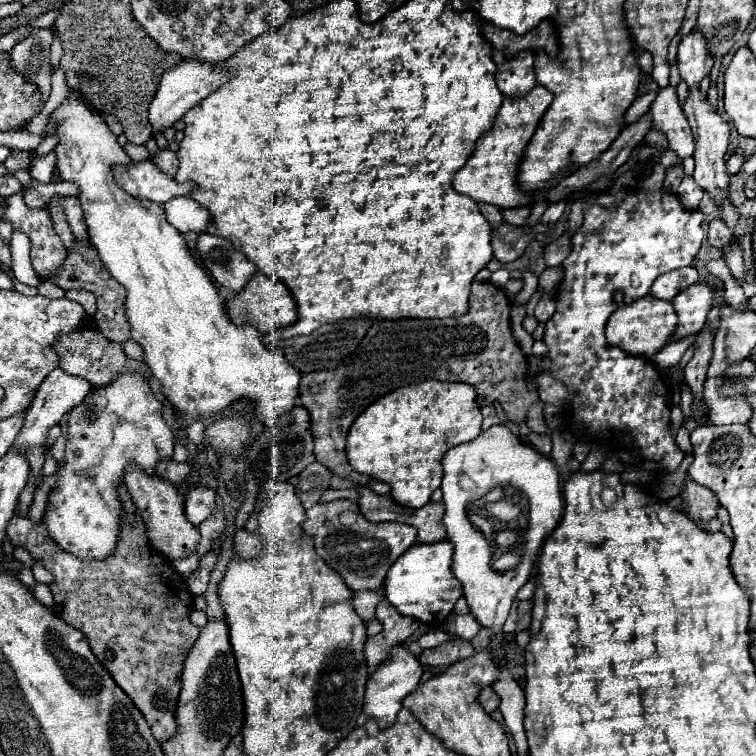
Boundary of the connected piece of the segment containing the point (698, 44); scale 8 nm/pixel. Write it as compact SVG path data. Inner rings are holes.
M688 34L678 46L678 70L680 80L688 84L688 88L696 88L712 70L714 58L706 50L706 42L702 34Z

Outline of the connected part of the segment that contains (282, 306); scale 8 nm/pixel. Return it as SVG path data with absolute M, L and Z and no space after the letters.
M256 272L250 278L250 282L244 286L244 290L228 300L228 314L230 314L230 318L236 324L248 322L258 332L264 332L264 334L272 332L272 330L288 328L288 326L298 322L296 320L298 318L298 310L296 310L296 302L292 298L290 290L280 280L272 280L266 272Z

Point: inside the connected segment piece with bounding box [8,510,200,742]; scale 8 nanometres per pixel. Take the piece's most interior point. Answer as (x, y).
(134, 607)

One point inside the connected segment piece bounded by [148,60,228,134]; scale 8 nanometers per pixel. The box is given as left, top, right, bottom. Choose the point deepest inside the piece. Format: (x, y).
(182, 87)

